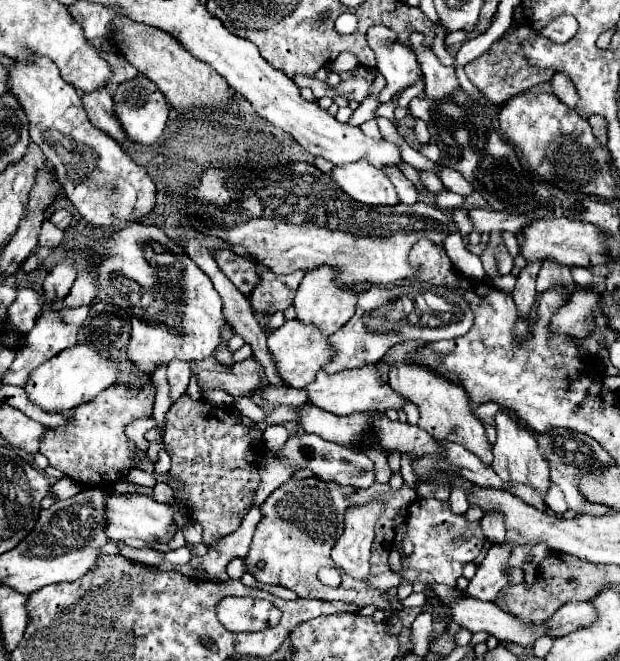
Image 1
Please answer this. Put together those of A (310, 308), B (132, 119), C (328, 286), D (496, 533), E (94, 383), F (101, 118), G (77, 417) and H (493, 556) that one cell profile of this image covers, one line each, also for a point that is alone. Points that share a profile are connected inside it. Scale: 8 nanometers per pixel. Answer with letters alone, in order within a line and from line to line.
A C
B
D
E
F
G
H

